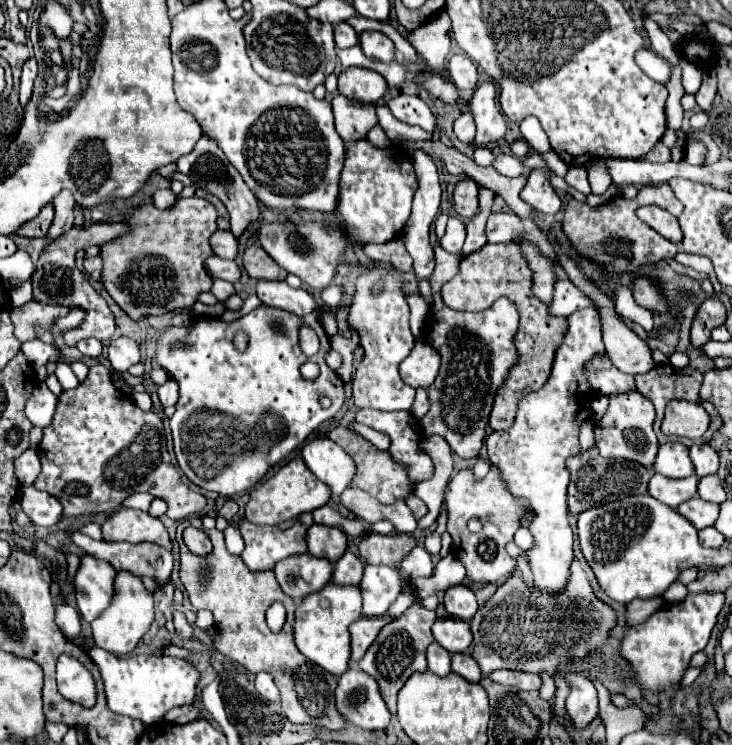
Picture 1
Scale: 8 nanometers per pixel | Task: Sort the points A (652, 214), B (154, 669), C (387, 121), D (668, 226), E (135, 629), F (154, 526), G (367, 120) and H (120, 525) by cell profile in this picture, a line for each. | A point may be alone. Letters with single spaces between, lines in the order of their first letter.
A D
B
C
E
F H
G

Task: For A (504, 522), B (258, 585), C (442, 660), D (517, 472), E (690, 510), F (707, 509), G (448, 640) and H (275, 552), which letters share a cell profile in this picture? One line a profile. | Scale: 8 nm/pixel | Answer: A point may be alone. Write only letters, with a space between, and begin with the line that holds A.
A
B
C
D
E F
G
H

